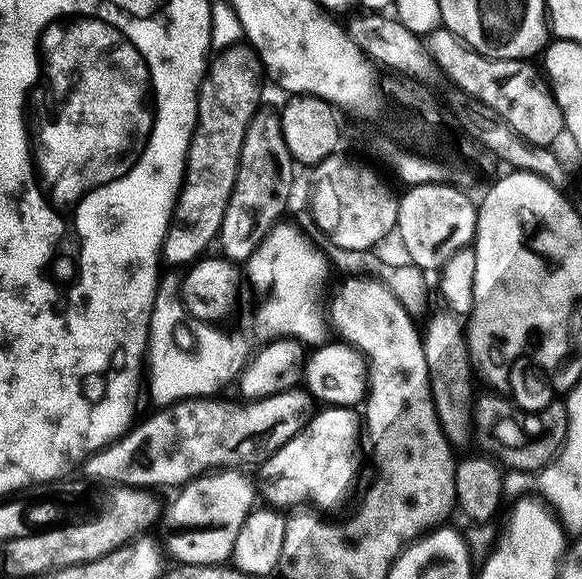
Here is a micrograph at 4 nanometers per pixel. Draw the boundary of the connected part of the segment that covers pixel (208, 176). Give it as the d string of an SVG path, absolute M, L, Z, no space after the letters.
M237 43L228 49L221 49L209 60L204 82L200 84L200 98L196 112L198 120L196 129L192 132L192 142L184 164L184 184L180 186L180 193L176 196L172 222L168 225L168 233L164 237L162 257L167 264L169 261L172 267L180 267L176 265L182 265L186 261L193 262L205 252L203 249L208 243L219 236L222 215L226 215L226 203L230 203L230 195L234 191L234 179L238 175L242 139L246 139L246 127L262 105L260 73L262 77L260 54L247 43Z

